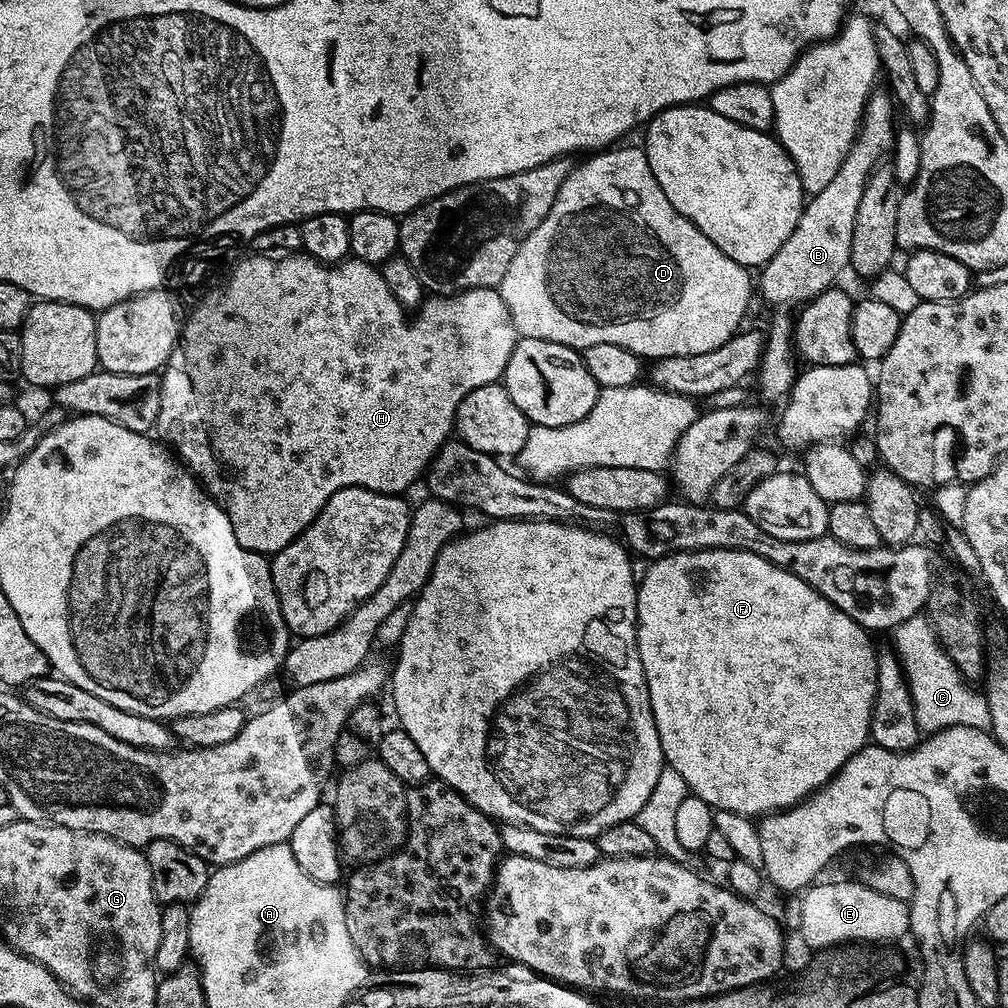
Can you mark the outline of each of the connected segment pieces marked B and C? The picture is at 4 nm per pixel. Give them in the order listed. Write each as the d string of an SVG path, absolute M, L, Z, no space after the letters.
M873 91L868 97L864 113L860 119L860 129L856 132L856 142L850 146L838 174L826 186L826 190L818 190L805 203L802 214L798 218L798 226L794 226L794 234L782 242L782 246L759 269L758 296L768 304L796 304L803 306L822 294L827 288L833 287L836 280L843 274L844 268L850 264L850 242L854 242L854 218L858 214L858 206L862 203L862 190L866 190L866 182L872 171L885 159L884 156L892 148L896 140L896 112L894 100L887 91Z
M921 614L914 618L906 618L896 628L891 629L892 636L891 647L894 649L896 657L900 659L900 665L904 668L904 673L910 686L910 694L914 702L914 718L918 722L921 733L931 734L941 732L954 726L990 729L990 706L987 705L987 698L983 691L975 692L973 685L965 679L963 673L956 668L954 662L948 657L946 650L936 637L931 622L927 615Z

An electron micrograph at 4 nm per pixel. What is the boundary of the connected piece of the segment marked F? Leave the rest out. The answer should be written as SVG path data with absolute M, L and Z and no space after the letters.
M702 550L701 552L673 552L671 556L662 556L651 561L645 576L641 575L636 589L636 645L638 654L642 658L642 670L644 671L644 681L650 694L650 706L654 714L654 722L658 730L658 738L662 742L664 759L667 767L673 768L682 776L687 784L687 791L706 802L708 807L715 810L733 811L734 814L740 814L749 818L763 818L769 814L780 814L785 810L791 810L800 803L801 800L808 799L815 794L819 788L823 788L832 775L838 771L841 766L847 762L851 756L858 754L866 747L870 740L870 722L872 721L872 707L876 697L876 654L877 649L872 648L873 637L858 622L854 622L842 610L838 610L822 594L818 594L802 578L766 562L766 558L758 558L758 554L750 554L742 550Z

